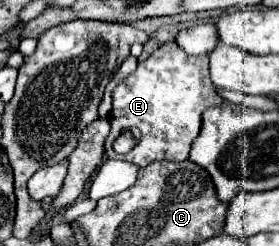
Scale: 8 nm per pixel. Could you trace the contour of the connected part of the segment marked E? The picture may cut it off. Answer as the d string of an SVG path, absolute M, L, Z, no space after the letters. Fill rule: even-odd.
M176 42L162 44L148 60L138 62L134 74L122 80L114 90L114 108L110 114L112 130L106 138L106 156L132 160L148 166L154 160L182 162L188 158L192 142L200 134L202 114L212 106L226 102L208 76L208 56L188 56ZM124 128L140 130L138 144L128 154L116 154L112 142Z

